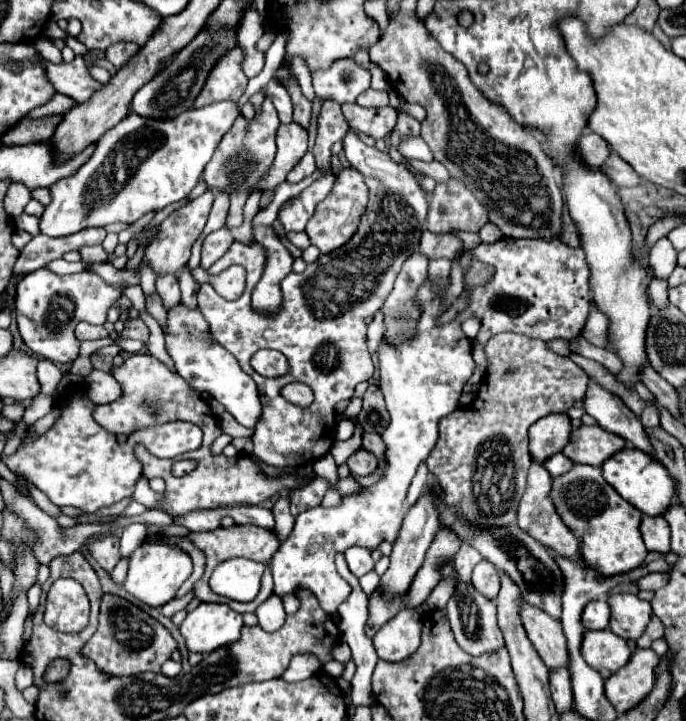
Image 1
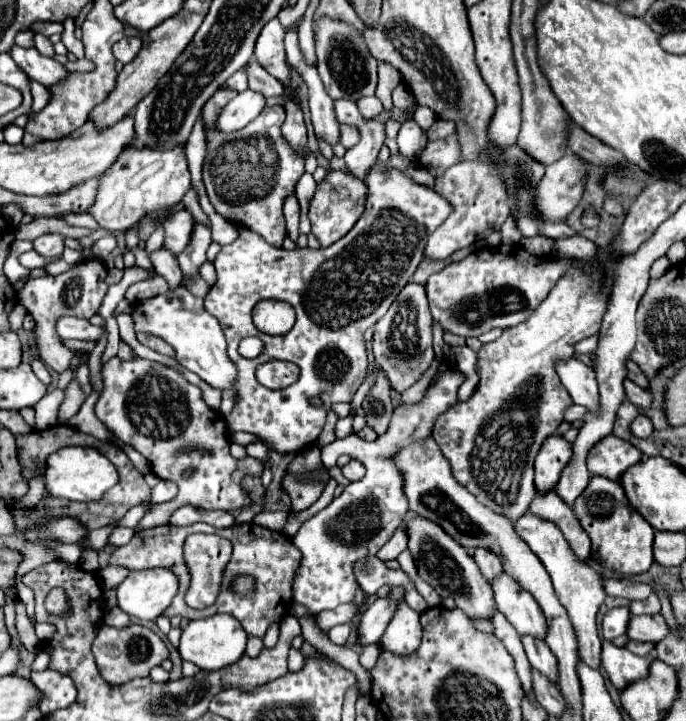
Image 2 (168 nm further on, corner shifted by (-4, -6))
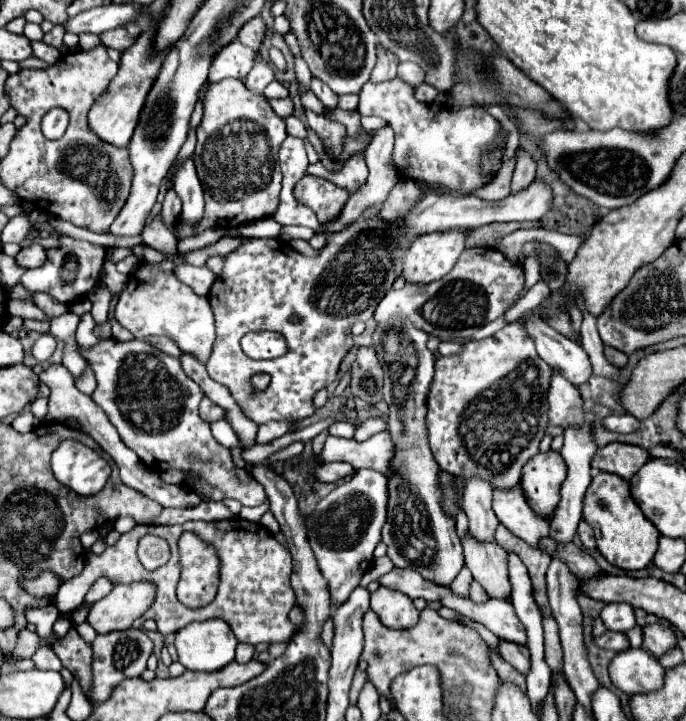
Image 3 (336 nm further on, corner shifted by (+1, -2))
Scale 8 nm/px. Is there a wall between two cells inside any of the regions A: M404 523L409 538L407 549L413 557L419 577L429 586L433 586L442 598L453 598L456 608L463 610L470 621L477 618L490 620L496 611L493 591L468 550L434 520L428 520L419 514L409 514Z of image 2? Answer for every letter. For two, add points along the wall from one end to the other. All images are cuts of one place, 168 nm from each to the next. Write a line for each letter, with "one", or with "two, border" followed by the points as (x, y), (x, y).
A: one

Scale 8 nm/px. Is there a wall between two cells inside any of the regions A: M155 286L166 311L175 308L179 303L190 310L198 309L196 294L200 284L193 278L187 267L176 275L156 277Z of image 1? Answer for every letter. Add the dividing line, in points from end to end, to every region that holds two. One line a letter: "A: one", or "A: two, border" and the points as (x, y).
A: two, border (177, 274), (179, 289), (180, 303)

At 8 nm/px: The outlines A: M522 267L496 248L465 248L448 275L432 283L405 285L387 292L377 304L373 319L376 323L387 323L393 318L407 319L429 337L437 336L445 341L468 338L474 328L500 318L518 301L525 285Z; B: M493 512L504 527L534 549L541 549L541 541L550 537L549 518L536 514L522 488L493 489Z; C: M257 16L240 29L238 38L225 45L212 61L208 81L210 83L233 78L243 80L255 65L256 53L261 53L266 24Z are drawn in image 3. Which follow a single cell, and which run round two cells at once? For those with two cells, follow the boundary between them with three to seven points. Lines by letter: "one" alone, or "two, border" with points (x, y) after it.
A: one
B: one
C: two, border (236, 39), (247, 45), (255, 53)

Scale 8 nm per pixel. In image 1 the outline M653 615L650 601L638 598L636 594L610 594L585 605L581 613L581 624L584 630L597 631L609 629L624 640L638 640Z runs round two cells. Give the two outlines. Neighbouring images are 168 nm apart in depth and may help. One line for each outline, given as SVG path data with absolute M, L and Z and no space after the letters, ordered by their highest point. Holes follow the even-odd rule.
M610 594L606 596L607 604L609 604L610 609L610 621L608 624L608 629L611 632L621 636L624 640L638 640L643 635L645 627L650 622L653 615L652 607L650 601L642 600L638 598L636 594Z
M606 597L594 600L585 605L581 613L581 624L584 630L597 631L608 629L610 609Z

